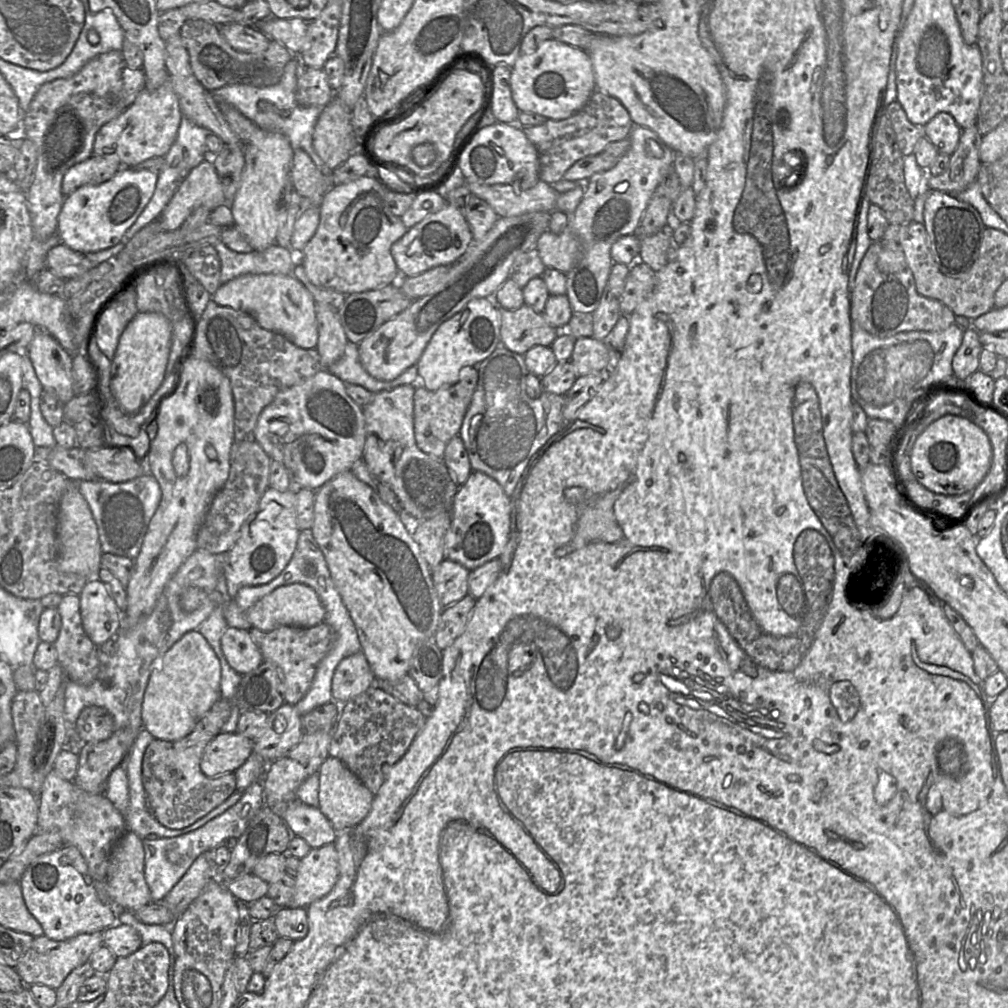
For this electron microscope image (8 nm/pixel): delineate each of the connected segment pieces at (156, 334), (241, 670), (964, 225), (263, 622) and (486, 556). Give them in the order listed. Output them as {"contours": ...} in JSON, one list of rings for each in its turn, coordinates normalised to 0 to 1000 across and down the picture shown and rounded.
{"contours":[[[[137,310],[123,326],[110,359],[109,387],[118,404],[133,410],[160,383],[169,351],[171,322],[157,310]]],[[[226,621],[218,638],[226,659],[240,671],[256,663],[262,655],[246,625]]],[[[921,188],[917,203],[918,224],[925,255],[934,271],[951,276],[962,268],[971,253],[977,223],[971,210],[948,193],[931,188]]],[[[292,578],[274,583],[250,600],[244,611],[250,622],[270,626],[278,621],[308,623],[321,616],[322,604],[314,588],[307,581]]],[[[468,467],[450,493],[447,520],[441,532],[441,554],[465,566],[494,554],[505,535],[506,509],[507,495],[496,480],[479,468]]]]}

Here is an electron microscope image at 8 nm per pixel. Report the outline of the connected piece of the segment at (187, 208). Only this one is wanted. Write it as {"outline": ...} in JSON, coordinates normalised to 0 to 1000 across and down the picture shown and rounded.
{"outline":[[[203,159],[188,171],[152,221],[158,224],[159,230],[176,228],[194,206],[202,204],[212,208],[222,202],[221,187],[213,166]]]}

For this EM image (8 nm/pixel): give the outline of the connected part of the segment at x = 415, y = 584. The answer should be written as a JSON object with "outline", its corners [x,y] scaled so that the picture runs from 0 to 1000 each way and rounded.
{"outline":[[[344,466],[334,470],[313,487],[312,517],[309,527],[322,553],[331,580],[351,617],[358,639],[358,646],[363,652],[373,676],[391,676],[406,670],[411,645],[418,636],[431,633],[439,602],[429,576],[429,565],[421,555],[415,539],[403,525],[396,510],[380,498],[367,482],[354,475],[348,466]]]}

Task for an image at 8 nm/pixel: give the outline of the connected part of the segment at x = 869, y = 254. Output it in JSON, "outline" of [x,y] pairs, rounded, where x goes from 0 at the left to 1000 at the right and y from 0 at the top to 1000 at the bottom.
{"outline":[[[868,239],[861,246],[843,290],[843,315],[845,322],[871,335],[900,328],[931,329],[947,320],[942,306],[910,290],[905,269],[890,239]]]}

